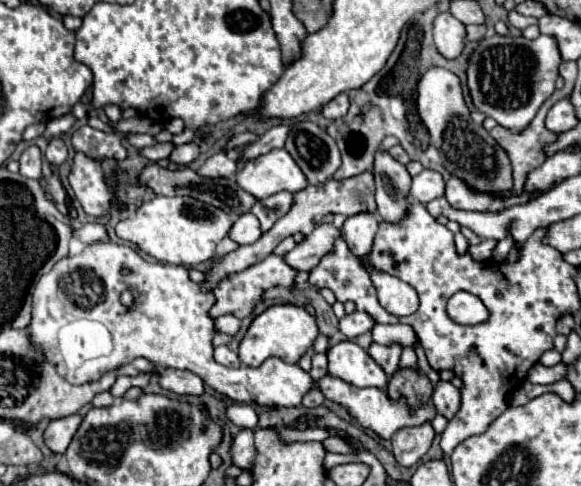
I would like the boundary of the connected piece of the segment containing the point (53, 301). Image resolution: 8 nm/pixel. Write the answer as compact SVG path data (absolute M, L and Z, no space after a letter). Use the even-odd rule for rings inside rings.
M93 243L87 245L81 255L61 259L39 279L33 293L33 319L29 333L31 343L39 345L39 349L47 353L47 359L55 363L59 375L73 385L99 379L105 371L129 363L135 357L145 357L151 363L161 363L163 367L189 369L197 373L209 387L235 403L267 407L301 405L301 397L313 387L313 381L299 365L289 365L277 357L269 357L257 369L229 369L213 359L211 339L215 335L215 327L213 319L207 315L213 303L213 293L203 293L199 285L189 279L183 265L149 263L127 245ZM121 267L131 269L131 273L123 275ZM125 289L135 295L135 301L129 307L125 307L119 299ZM79 319L103 323L111 333L111 351L107 351L107 345L97 343L63 343L61 353L57 339L59 329Z

